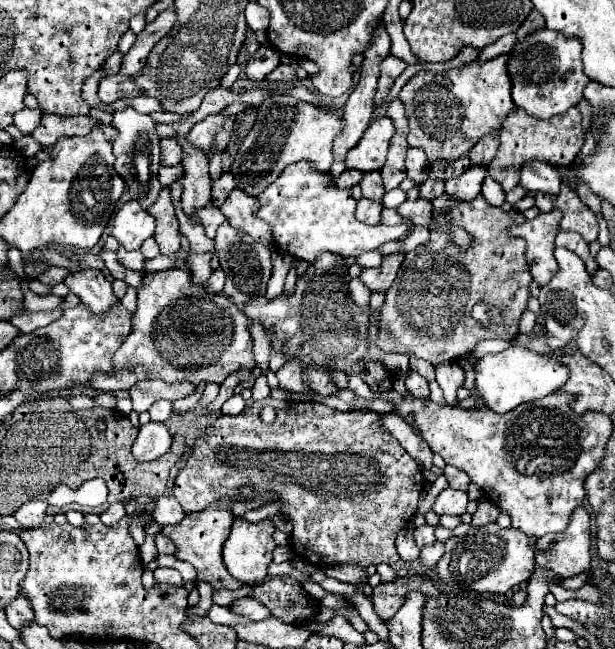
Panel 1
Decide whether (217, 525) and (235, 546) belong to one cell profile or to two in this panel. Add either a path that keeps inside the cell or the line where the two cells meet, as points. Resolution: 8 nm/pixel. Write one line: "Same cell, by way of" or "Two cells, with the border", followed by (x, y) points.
Two cells, with the border (235, 518), (229, 537), (223, 544), (222, 557), (223, 564), (229, 571), (229, 574), (233, 578), (240, 580), (244, 585)

